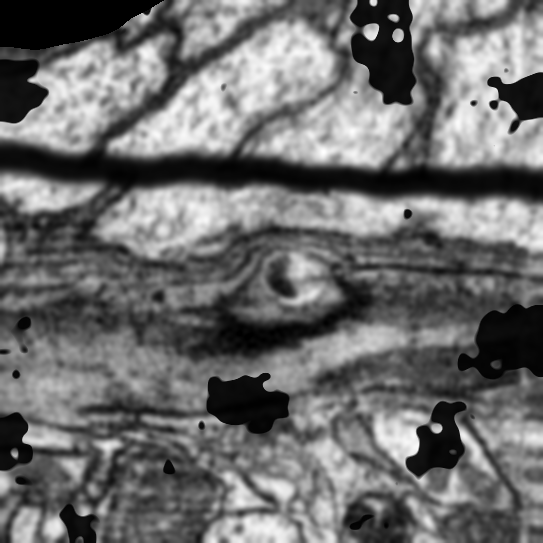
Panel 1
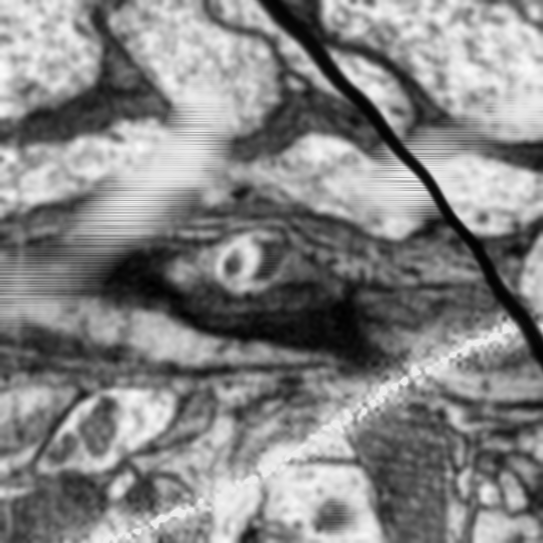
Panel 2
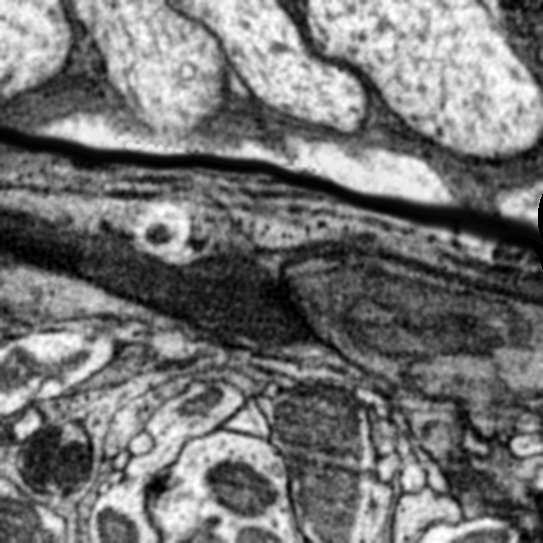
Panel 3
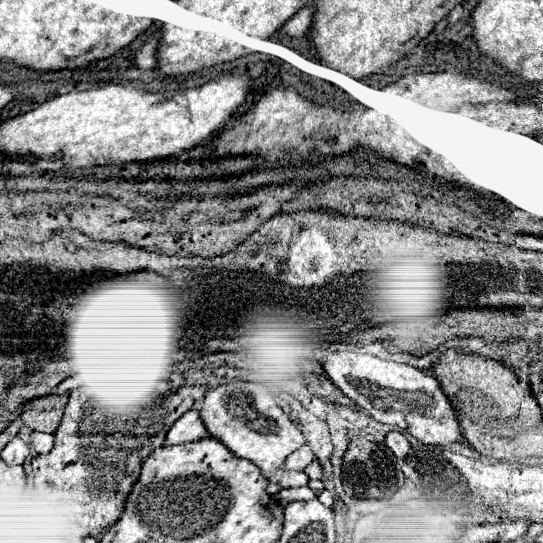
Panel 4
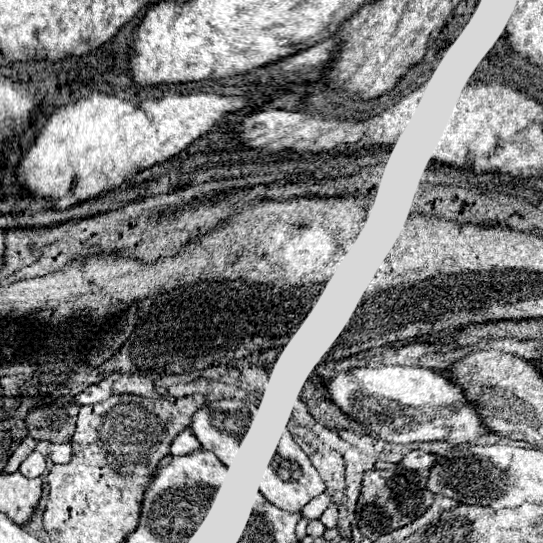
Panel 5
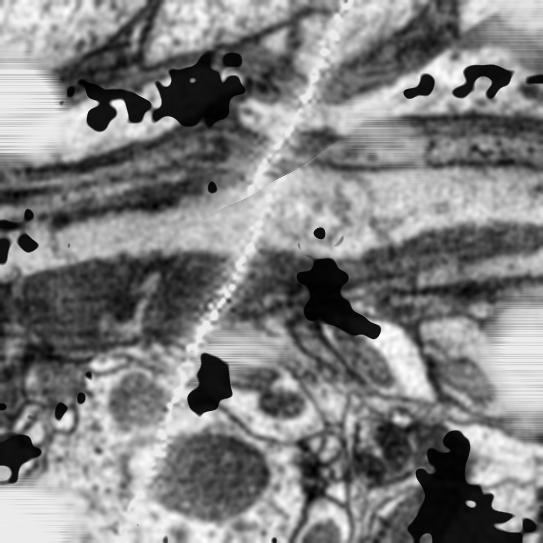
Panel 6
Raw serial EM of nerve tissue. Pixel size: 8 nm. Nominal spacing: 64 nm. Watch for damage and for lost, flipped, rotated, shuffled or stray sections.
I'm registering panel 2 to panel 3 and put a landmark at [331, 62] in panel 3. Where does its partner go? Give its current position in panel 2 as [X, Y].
[343, 43]

